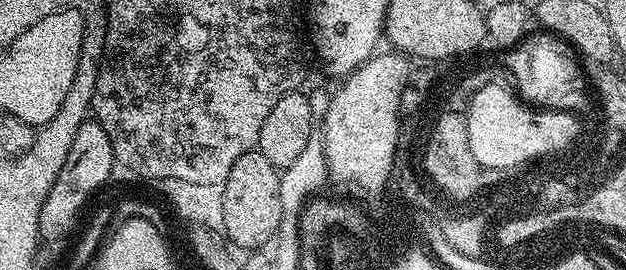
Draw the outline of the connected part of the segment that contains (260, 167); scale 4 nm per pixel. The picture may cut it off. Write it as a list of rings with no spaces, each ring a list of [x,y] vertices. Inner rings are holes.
[[[258,148],[250,149],[229,171],[229,179],[223,184],[223,198],[221,199],[221,215],[223,216],[222,232],[226,240],[230,242],[236,250],[255,251],[266,246],[266,241],[270,242],[278,234],[281,223],[281,183],[279,182],[280,170],[276,169],[265,155],[261,155]]]

